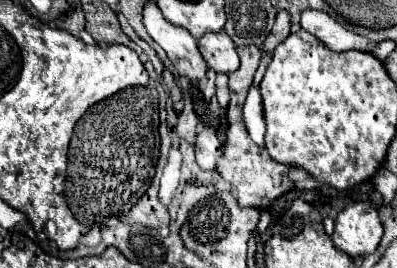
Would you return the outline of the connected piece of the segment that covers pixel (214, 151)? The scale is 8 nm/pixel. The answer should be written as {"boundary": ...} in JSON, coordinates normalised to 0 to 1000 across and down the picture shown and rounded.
{"boundary":[[[514,478],[494,507],[494,604],[509,634],[539,634],[559,575],[559,537],[534,478]]]}

